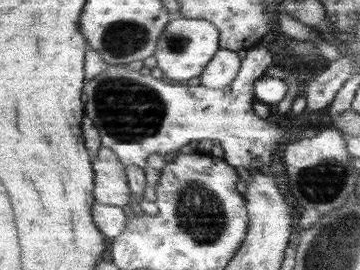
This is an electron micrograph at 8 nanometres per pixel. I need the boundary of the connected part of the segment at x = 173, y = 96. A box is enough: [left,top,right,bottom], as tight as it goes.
[85,47,320,168]

